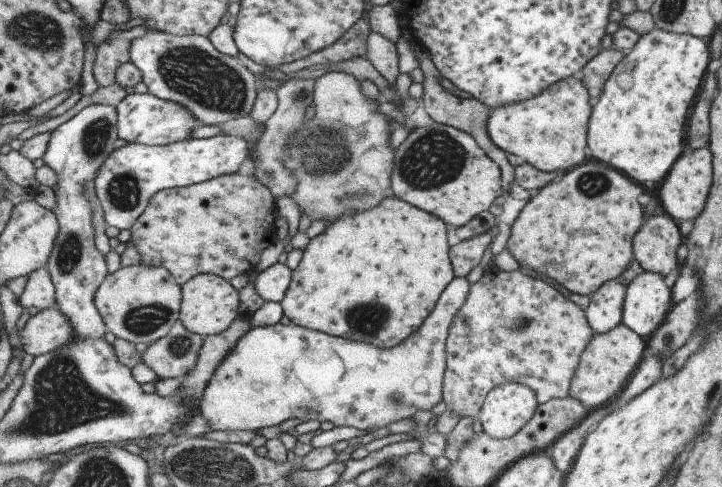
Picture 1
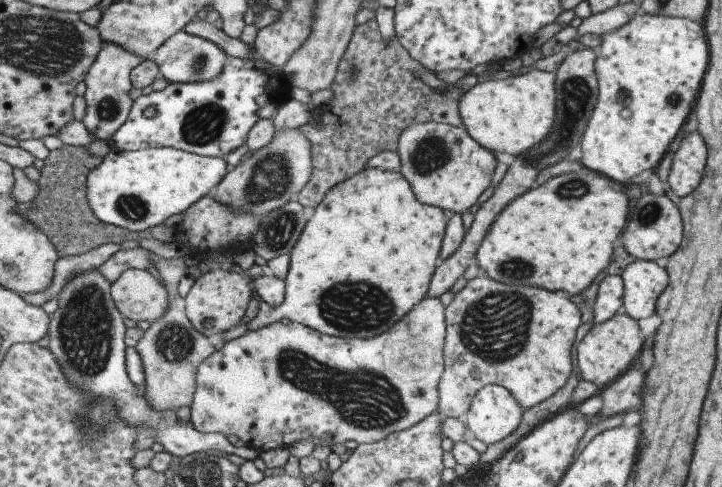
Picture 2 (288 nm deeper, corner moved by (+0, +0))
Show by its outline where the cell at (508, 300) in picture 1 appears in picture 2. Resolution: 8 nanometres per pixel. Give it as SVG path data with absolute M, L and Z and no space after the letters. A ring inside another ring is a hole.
M479 276L479 278L473 278L469 280L455 296L453 300L449 302L447 306L447 372L443 372L443 378L441 378L441 384L439 384L439 416L443 418L459 418L463 414L467 414L469 410L469 404L471 404L471 398L485 386L491 386L491 384L497 384L497 386L503 386L511 396L513 400L517 402L517 406L527 412L529 408L545 402L547 398L551 398L557 390L561 390L569 376L571 376L571 348L573 348L573 340L575 340L575 334L577 334L577 328L581 326L581 312L577 310L577 304L569 298L565 298L563 292L545 292L541 288L529 288L529 286L513 286L513 284L499 284L487 276Z

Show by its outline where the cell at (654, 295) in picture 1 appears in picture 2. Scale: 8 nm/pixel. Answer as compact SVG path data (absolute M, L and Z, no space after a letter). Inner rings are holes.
M635 260L623 274L623 310L635 322L647 320L653 314L657 296L667 286L667 274L655 262Z

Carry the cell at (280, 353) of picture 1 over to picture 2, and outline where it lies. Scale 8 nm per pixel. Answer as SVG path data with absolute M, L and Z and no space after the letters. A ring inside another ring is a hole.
M425 298L417 308L411 308L399 324L389 332L361 340L335 338L319 330L295 322L275 322L271 326L251 330L249 334L229 340L223 350L217 350L199 368L195 402L191 406L191 422L203 434L237 436L245 446L257 452L291 448L299 440L315 446L335 446L349 440L361 444L379 444L395 432L419 424L437 408L437 380L445 368L441 346L445 342L445 308L435 298Z

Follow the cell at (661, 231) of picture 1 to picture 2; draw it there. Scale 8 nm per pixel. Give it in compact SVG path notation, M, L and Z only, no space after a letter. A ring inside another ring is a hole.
M645 188L643 196L635 202L635 206L627 218L625 230L621 234L621 242L623 242L623 250L631 258L645 260L645 262L655 262L655 260L675 252L675 248L681 242L681 218L679 218L675 204L669 198L657 196L655 192Z

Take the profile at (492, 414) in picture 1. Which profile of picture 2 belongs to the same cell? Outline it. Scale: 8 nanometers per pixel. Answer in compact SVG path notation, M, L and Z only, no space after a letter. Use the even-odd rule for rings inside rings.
M497 384L481 388L469 404L465 414L469 438L481 444L495 444L507 438L521 424L523 410L517 406L513 396Z

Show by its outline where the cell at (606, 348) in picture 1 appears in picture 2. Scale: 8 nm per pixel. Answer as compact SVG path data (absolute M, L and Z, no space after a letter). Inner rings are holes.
M625 312L615 314L611 320L603 324L595 324L579 342L575 358L579 376L585 382L595 384L597 388L607 388L611 382L615 382L619 376L625 374L629 364L639 356L641 350L641 338L639 338L639 326L633 318L629 318Z

